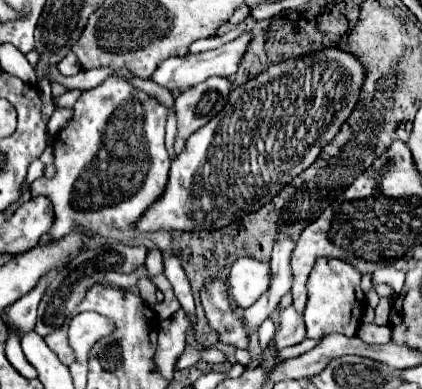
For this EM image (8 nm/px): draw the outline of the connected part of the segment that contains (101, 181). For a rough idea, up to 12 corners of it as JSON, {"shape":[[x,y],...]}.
{"shape":[[124,80],[82,92],[32,182],[56,220],[164,254],[182,310],[192,288],[170,234],[136,234],[164,192],[166,106]]}

